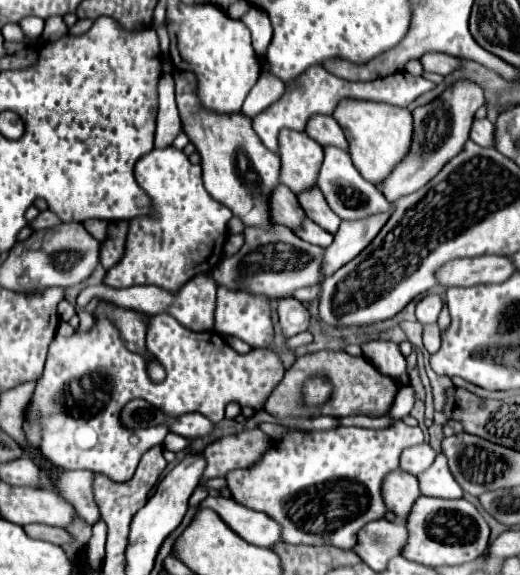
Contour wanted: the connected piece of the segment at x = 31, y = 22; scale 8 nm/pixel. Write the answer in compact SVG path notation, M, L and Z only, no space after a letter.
M24 17L24 19L20 19L20 29L24 31L24 35L30 39L38 39L40 37L40 33L42 33L42 29L44 29L44 19L40 19L40 17Z

